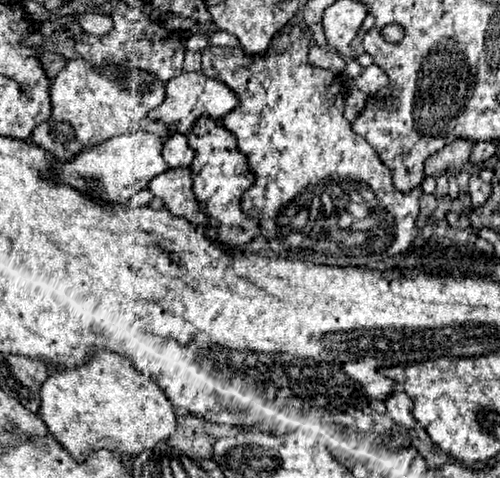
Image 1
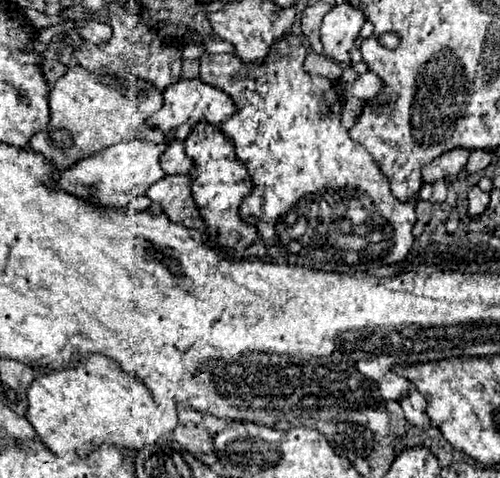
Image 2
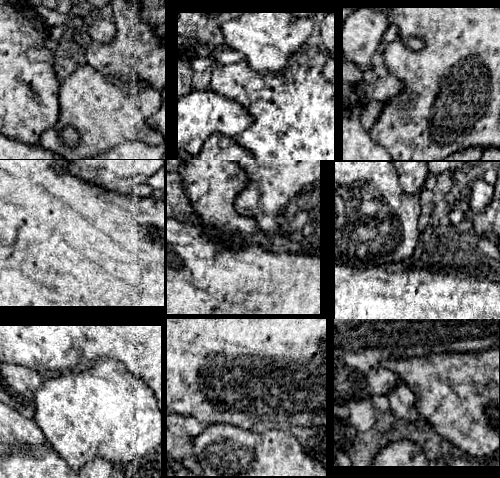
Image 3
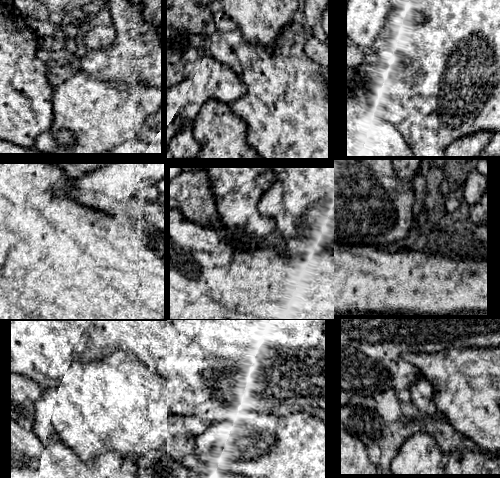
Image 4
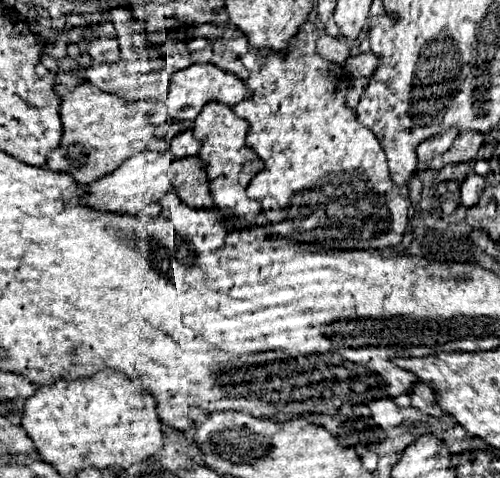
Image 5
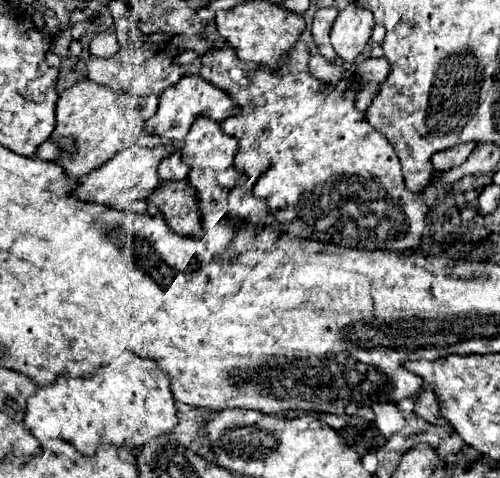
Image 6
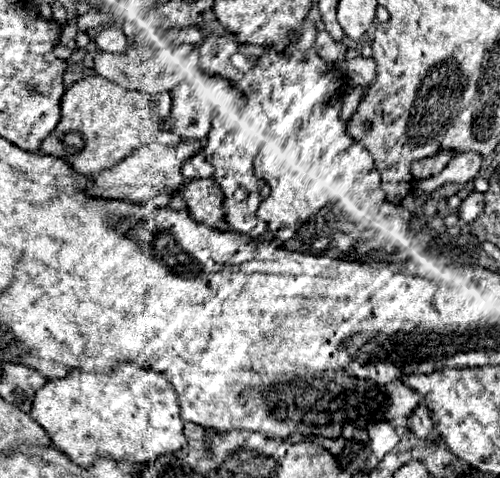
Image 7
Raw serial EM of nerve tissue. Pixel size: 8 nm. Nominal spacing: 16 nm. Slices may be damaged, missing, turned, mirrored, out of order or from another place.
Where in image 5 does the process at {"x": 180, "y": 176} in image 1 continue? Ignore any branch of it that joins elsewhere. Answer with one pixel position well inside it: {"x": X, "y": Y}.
{"x": 187, "y": 175}

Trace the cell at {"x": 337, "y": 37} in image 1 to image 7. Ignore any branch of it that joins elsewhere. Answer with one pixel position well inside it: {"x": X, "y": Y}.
{"x": 358, "y": 7}

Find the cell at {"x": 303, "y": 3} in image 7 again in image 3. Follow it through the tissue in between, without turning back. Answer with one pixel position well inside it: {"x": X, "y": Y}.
{"x": 269, "y": 34}

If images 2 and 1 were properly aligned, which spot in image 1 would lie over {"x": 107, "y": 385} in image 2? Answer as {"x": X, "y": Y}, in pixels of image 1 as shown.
{"x": 121, "y": 384}

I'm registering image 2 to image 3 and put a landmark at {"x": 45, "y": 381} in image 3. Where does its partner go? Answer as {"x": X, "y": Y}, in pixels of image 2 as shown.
{"x": 37, "y": 377}

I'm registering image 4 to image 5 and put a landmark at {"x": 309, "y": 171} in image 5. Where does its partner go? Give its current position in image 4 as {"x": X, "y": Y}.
{"x": 328, "y": 184}

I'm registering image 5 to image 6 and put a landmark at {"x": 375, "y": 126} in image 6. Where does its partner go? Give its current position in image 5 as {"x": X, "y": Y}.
{"x": 363, "y": 123}

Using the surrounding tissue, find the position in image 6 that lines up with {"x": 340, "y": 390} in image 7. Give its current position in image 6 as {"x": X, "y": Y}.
{"x": 343, "y": 372}

